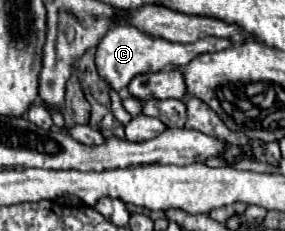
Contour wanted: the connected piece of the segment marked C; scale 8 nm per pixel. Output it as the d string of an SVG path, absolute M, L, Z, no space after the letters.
M116 24L108 30L108 34L100 40L98 50L96 50L96 66L98 74L102 80L106 80L116 92L124 90L128 82L138 76L138 74L148 74L148 72L160 72L168 66L186 66L190 60L194 60L200 54L208 52L220 52L230 48L232 42L224 38L200 38L198 42L192 44L178 44L178 42L168 42L164 38L150 36L146 32L140 32L132 24Z

